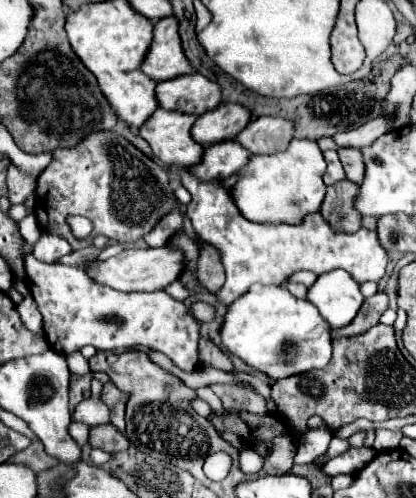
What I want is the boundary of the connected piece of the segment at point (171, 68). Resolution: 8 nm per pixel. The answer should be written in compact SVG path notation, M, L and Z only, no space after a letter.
M175 16L161 18L155 24L153 34L155 34L153 36L155 40L151 44L151 50L149 50L141 70L145 74L149 74L151 78L157 78L157 82L171 80L181 74L191 74L193 66L185 58L181 38L177 34L177 18Z

